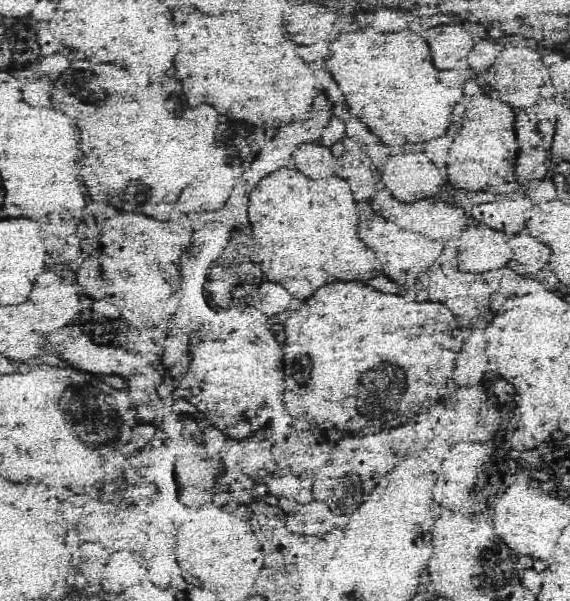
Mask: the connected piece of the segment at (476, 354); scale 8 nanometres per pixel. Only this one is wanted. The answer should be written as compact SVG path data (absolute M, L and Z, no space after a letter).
M472 335L458 353L456 367L452 371L452 381L456 385L474 385L488 369L486 343L482 335Z

